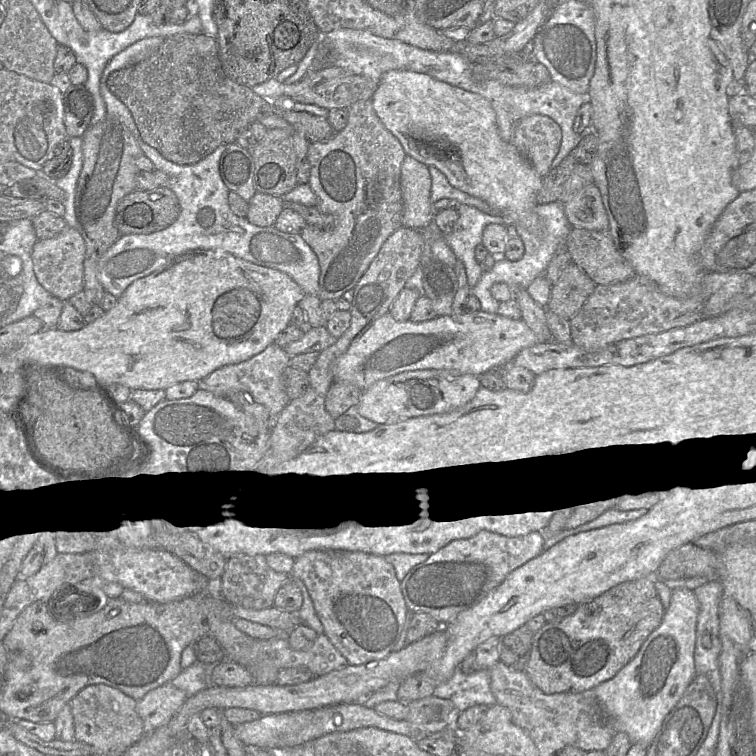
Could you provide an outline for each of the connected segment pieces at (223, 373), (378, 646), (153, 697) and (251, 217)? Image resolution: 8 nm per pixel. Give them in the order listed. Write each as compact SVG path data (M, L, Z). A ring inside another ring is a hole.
M272 343L248 360L214 370L198 381L199 388L224 397L227 397L230 391L243 390L248 392L258 403L264 405L269 413L276 418L290 402L283 384L283 372L289 366L290 357L282 347Z
M315 548L295 558L289 575L305 584L325 635L348 664L360 665L381 660L394 651L408 607L401 591L401 581L397 579L393 565L385 556L348 548Z
M171 682L150 690L137 701L136 711L143 722L145 734L171 720L187 699L187 695Z
M255 192L249 201L247 220L256 226L274 226L278 215L284 208L282 197L261 192Z

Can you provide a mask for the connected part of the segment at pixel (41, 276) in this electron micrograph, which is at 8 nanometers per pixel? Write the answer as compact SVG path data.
M66 226L57 236L39 239L32 249L32 262L38 282L53 297L67 302L73 295L83 290L84 259L86 244L77 229Z

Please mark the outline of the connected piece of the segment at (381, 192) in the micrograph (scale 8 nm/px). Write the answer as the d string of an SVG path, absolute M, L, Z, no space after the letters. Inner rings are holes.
M371 99L356 102L347 111L349 120L345 128L330 139L310 142L308 148L308 184L317 196L316 206L336 219L331 230L307 224L300 232L319 261L320 301L337 300L353 289L383 243L402 226L400 176L407 154L377 116Z

